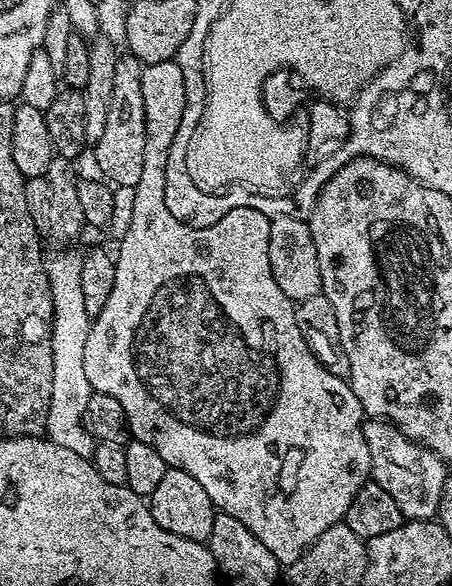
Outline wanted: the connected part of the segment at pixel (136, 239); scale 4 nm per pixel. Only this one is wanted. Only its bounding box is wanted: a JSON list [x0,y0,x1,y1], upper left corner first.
[85,59,371,565]

